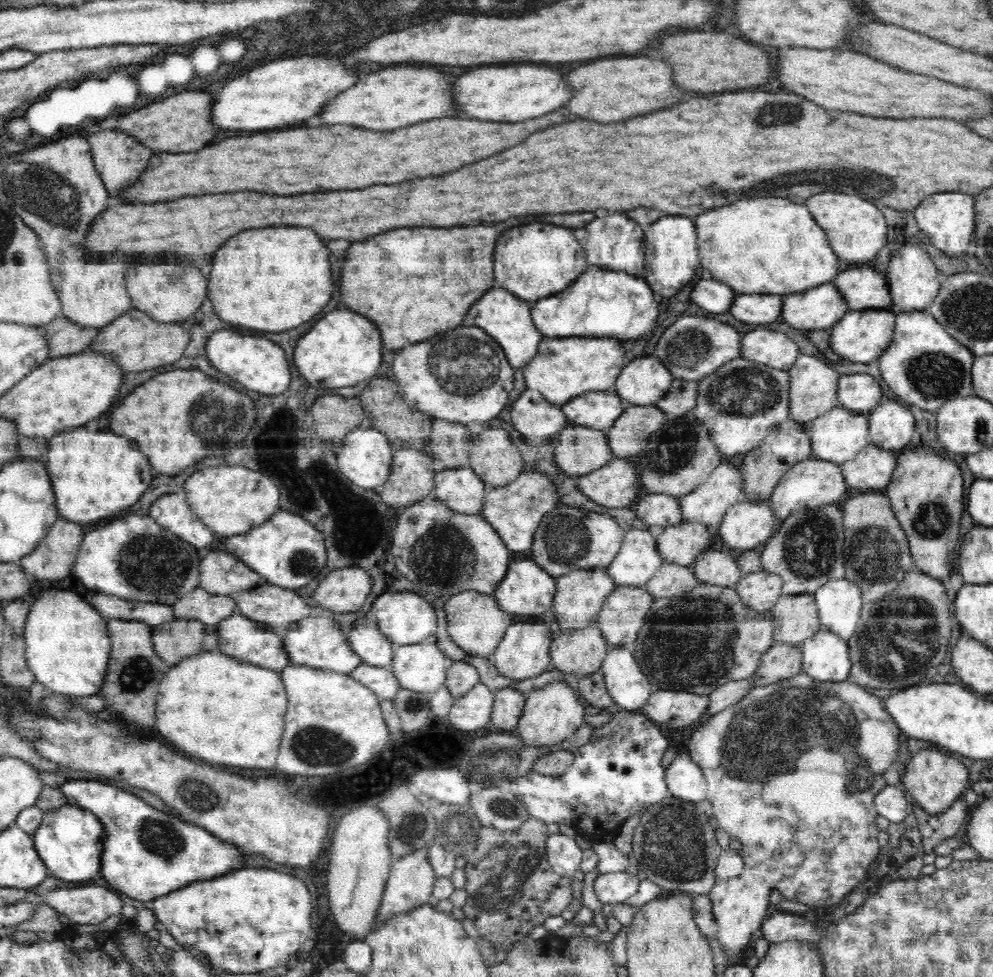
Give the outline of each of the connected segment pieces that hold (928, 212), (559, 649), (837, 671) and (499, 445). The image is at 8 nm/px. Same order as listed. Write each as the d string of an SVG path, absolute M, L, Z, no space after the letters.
M940 192L936 196L927 196L922 204L912 210L911 216L916 220L922 234L926 234L936 248L950 256L964 252L973 243L976 230L973 196L960 192Z
M599 626L562 631L552 641L550 666L577 679L600 671L608 649Z
M821 627L812 638L800 644L802 674L816 680L846 681L852 661L848 641Z
M502 428L484 430L475 435L469 454L470 468L487 487L511 483L526 469L510 434Z

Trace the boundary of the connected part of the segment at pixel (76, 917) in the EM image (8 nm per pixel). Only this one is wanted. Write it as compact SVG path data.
M76 886L46 892L41 898L60 915L78 924L100 924L120 912L122 900L102 886Z

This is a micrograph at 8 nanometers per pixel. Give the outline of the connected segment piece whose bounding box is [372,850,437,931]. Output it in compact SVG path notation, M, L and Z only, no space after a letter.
M416 851L412 854L401 856L399 859L394 858L391 862L390 873L385 890L378 908L378 914L374 918L372 931L377 929L385 920L391 916L408 912L421 904L430 902L431 894L434 889L437 877L434 869L428 860L428 851Z

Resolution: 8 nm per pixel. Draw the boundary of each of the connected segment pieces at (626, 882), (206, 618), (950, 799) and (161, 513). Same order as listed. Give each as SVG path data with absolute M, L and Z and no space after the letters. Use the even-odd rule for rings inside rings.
M612 872L599 874L594 882L594 892L600 902L606 907L614 903L624 903L639 890L641 881L634 874L628 872Z
M201 586L177 600L171 607L176 619L196 619L210 629L237 612L233 596L213 595Z
M936 748L918 752L906 760L906 772L902 776L902 784L906 792L910 792L912 799L929 814L942 814L946 812L967 788L968 770L966 766L953 754L942 754Z
M166 494L155 500L150 507L150 518L161 527L189 542L195 548L206 548L214 544L214 532L206 526L187 503L186 494Z

